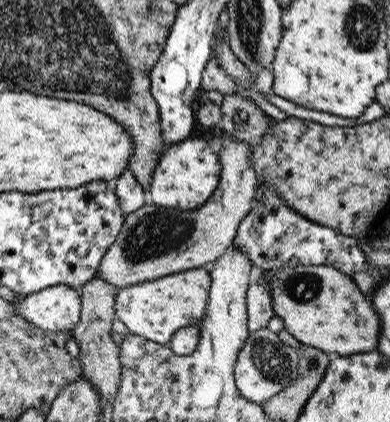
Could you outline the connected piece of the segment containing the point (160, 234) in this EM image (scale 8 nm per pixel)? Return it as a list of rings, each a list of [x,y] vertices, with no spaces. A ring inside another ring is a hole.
[[[218,129],[217,135],[221,137],[221,151],[219,153],[221,178],[209,200],[201,208],[195,210],[169,209],[147,201],[135,212],[131,212],[129,216],[124,216],[121,232],[105,252],[96,275],[119,290],[123,287],[136,285],[149,279],[163,278],[184,270],[203,266],[209,267],[227,248],[233,245],[241,221],[254,207],[253,200],[262,179],[257,179],[257,175],[255,175],[251,157],[252,146],[248,142],[237,141],[221,129]]]

